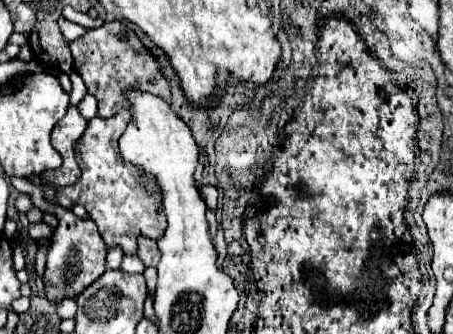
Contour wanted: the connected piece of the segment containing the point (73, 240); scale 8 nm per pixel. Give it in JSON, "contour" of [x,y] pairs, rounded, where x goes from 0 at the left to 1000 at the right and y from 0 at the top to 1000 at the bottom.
{"contour":[[[97,602],[88,614],[97,638],[110,638],[128,656],[128,674],[115,704],[115,728],[106,746],[106,781],[102,781],[102,817],[97,817],[97,853],[106,901],[132,901],[141,889],[168,889],[177,883],[203,841],[212,841],[234,811],[234,734],[225,722],[225,704],[212,692],[212,668],[203,668],[194,650],[185,656],[185,722],[199,751],[181,751],[181,656],[159,638],[159,626],[146,626],[137,614],[115,614]]]}

